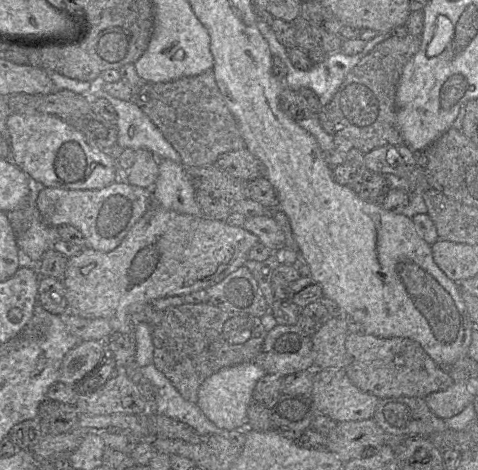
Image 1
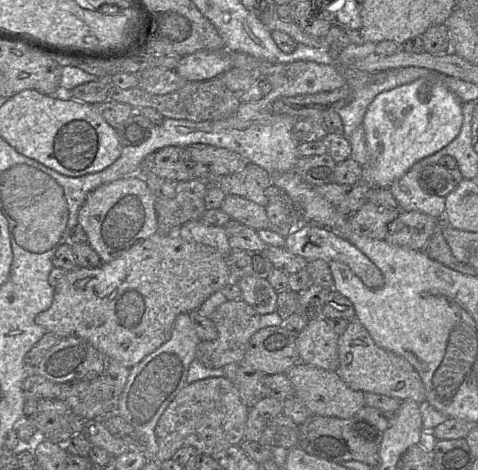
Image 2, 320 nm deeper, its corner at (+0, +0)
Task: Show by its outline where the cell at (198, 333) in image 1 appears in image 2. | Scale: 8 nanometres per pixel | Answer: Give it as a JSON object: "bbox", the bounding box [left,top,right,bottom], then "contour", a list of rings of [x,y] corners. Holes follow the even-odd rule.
{"bbox":[195,300,260,369],"contour":[[[243,300],[226,301],[219,305],[210,315],[218,336],[212,341],[201,341],[195,353],[195,359],[209,369],[219,369],[227,365],[242,363],[250,338],[260,329],[259,315]]]}

